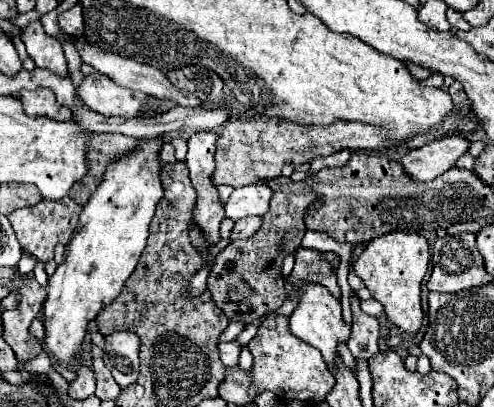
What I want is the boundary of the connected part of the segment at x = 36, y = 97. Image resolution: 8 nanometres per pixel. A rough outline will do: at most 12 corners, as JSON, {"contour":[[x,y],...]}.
{"contour":[[51,89],[21,91],[29,117],[71,119]]}

